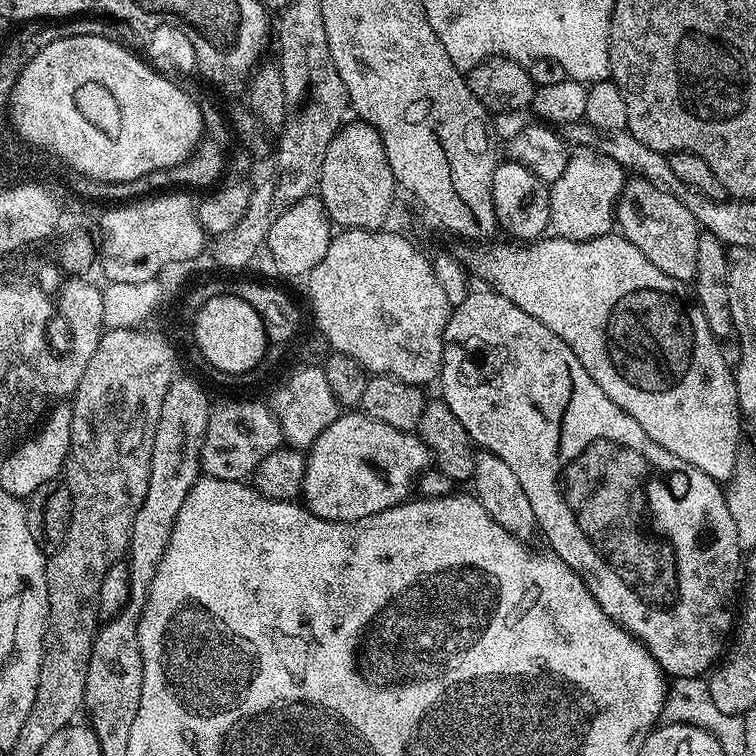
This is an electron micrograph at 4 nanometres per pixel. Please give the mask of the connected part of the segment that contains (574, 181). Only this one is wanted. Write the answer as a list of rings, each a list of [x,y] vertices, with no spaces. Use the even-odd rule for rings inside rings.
[[[592,148],[573,151],[566,162],[566,170],[548,189],[550,198],[550,228],[567,240],[589,240],[607,236],[613,231],[616,201],[626,183],[625,168],[606,154]]]

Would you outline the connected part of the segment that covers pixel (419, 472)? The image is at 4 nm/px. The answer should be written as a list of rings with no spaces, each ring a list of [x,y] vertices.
[[[348,410],[336,417],[334,422],[330,422],[330,426],[326,426],[326,430],[322,430],[322,434],[318,434],[318,438],[307,449],[306,459],[304,461],[304,486],[302,489],[302,503],[305,508],[309,508],[312,513],[323,520],[333,520],[334,522],[354,522],[362,518],[370,518],[374,514],[378,514],[387,508],[393,508],[399,504],[403,504],[409,499],[411,490],[417,483],[419,477],[423,476],[430,464],[430,453],[427,446],[423,443],[415,431],[403,432],[394,426],[386,426],[386,422],[378,422],[374,418],[370,418],[362,410]]]

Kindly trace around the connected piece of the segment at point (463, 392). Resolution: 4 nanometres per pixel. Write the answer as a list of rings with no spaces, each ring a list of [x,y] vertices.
[[[491,290],[483,291],[469,291],[465,300],[449,311],[448,325],[444,331],[444,357],[438,377],[442,401],[454,412],[458,422],[462,422],[466,434],[477,449],[502,458],[502,462],[514,470],[522,490],[526,490],[526,498],[530,498],[530,510],[534,510],[539,531],[544,531],[544,536],[552,547],[549,549],[562,562],[566,562],[570,570],[583,578],[600,609],[615,624],[635,636],[669,677],[703,677],[725,651],[726,641],[734,628],[734,609],[738,604],[738,589],[742,584],[742,549],[738,526],[734,522],[734,514],[730,514],[725,489],[717,481],[702,474],[702,470],[690,466],[690,462],[678,458],[678,454],[662,450],[662,446],[658,446],[658,442],[654,442],[654,438],[650,438],[650,434],[646,434],[646,430],[642,430],[642,426],[638,426],[638,422],[634,422],[626,410],[614,406],[614,402],[602,394],[602,386],[598,386],[598,382],[586,374],[586,366],[578,362],[574,350],[570,350],[570,346],[558,338],[558,334],[546,330],[538,318],[530,318],[530,314],[514,306],[510,298],[502,298],[502,294]]]

